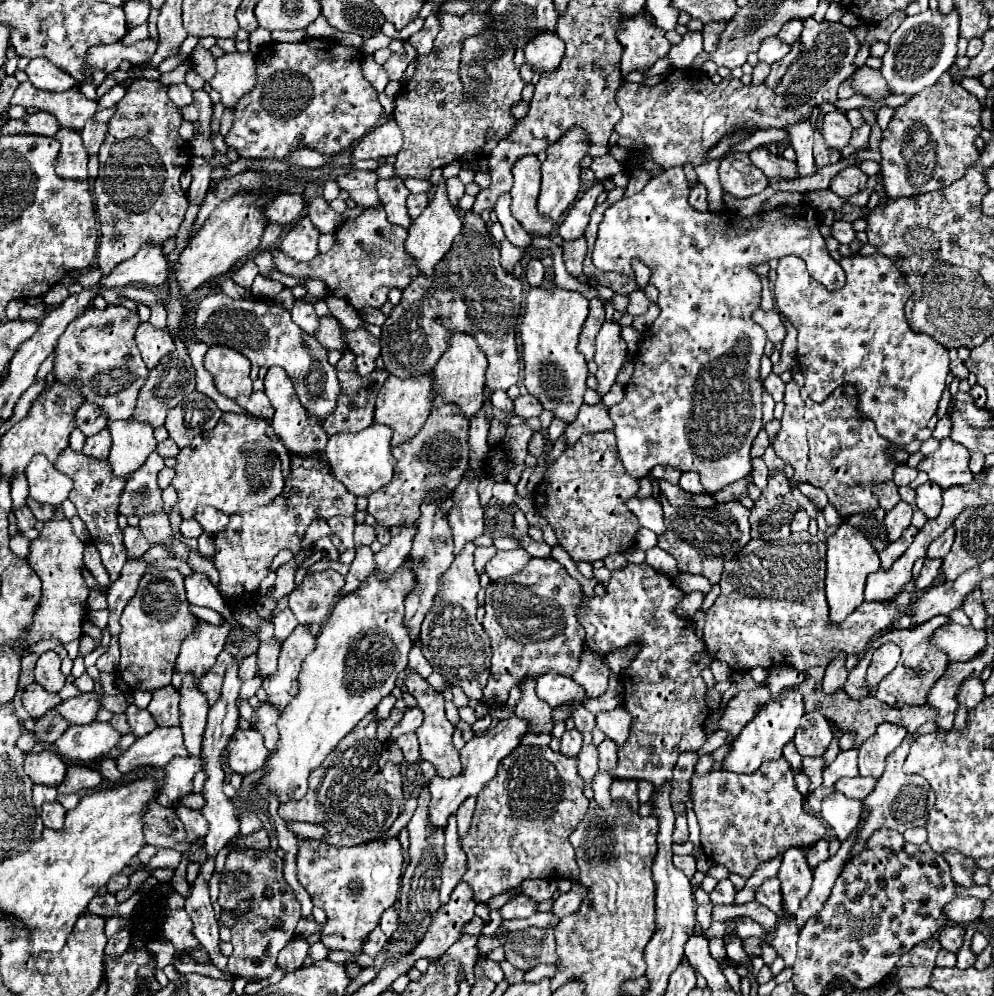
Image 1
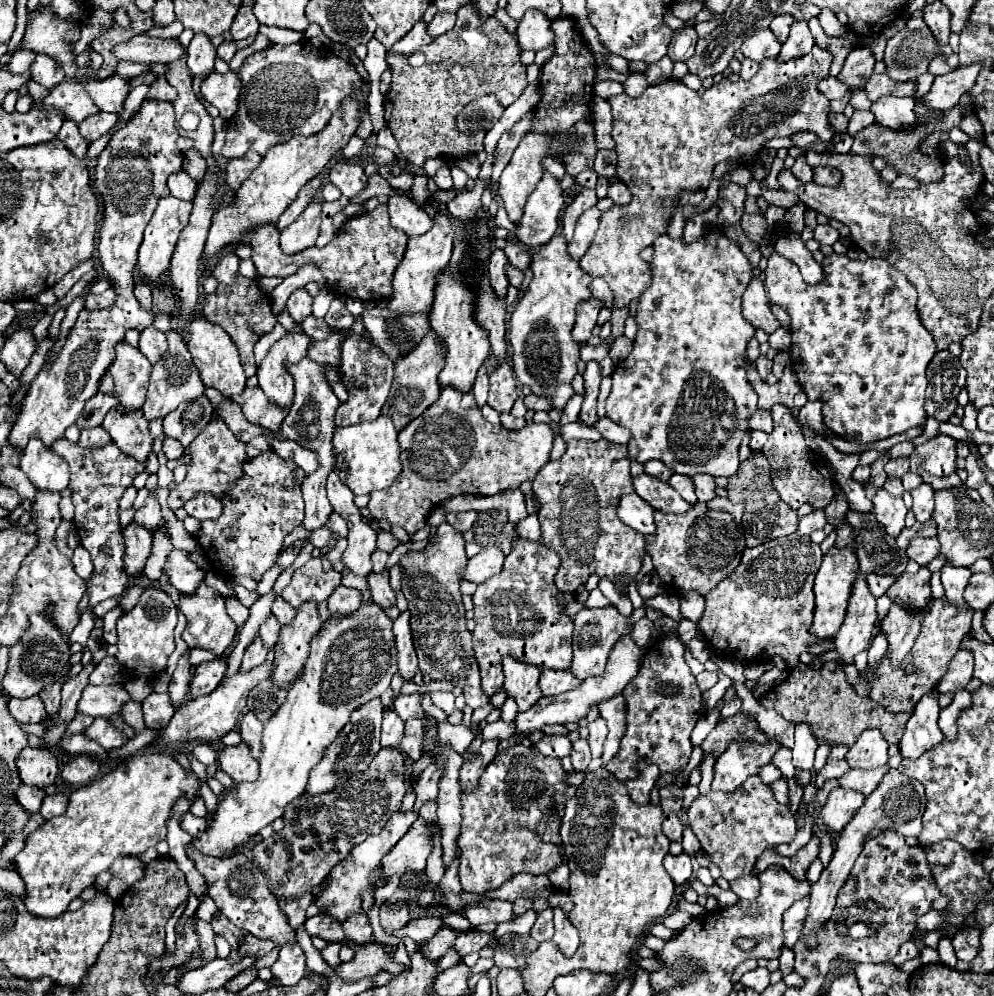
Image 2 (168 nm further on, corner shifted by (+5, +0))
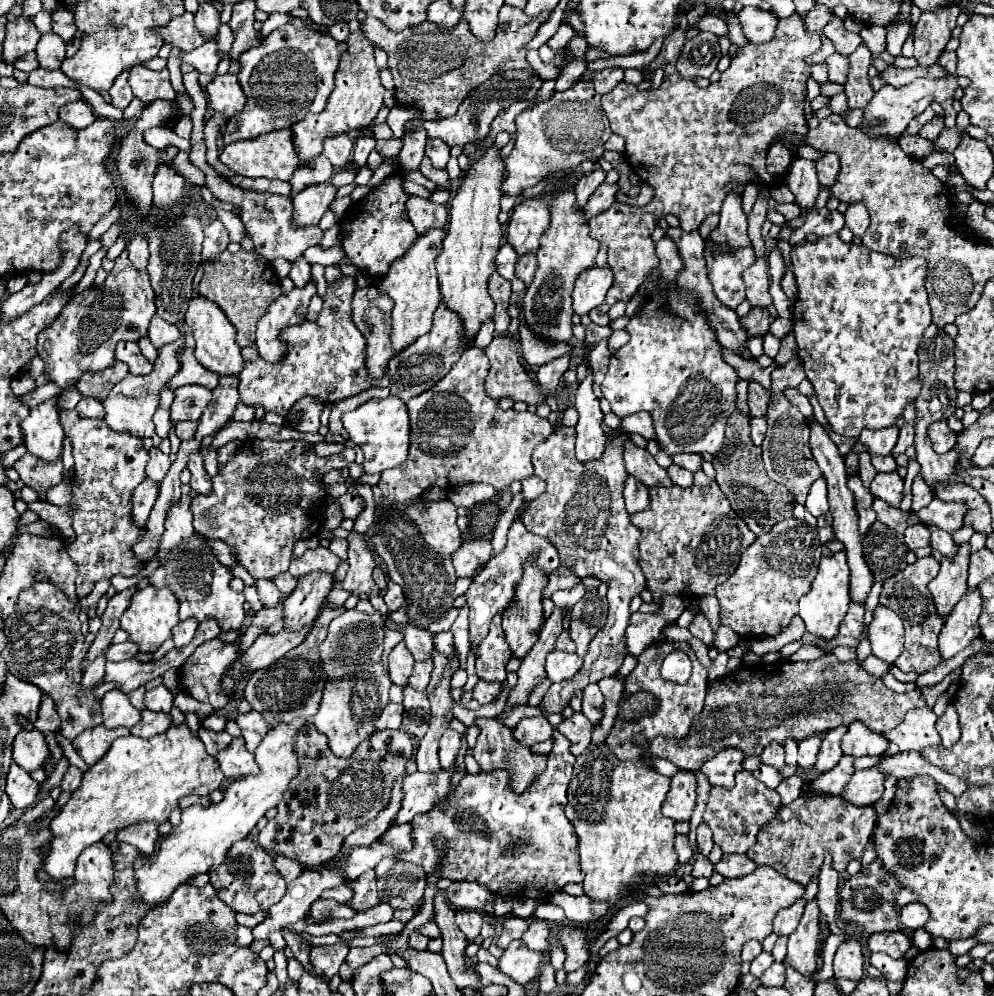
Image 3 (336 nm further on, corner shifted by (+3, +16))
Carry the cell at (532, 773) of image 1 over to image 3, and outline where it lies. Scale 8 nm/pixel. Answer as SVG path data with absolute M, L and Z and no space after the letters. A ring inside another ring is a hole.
M477 718L475 724L481 728L481 734L477 738L477 744L473 748L475 752L475 760L481 766L481 772L491 772L491 770L507 770L509 778L511 778L511 788L517 794L523 794L533 778L541 776L541 772L545 772L545 764L547 764L547 754L535 754L529 748L525 748L523 744L517 744L515 736L513 736L513 728L503 726L501 722L497 722L495 718Z

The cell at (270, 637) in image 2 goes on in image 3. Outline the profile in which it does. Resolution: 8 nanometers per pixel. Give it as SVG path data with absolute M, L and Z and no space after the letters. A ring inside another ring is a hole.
M257 580L255 586L257 586L259 598L261 598L261 602L263 602L265 608L271 608L271 606L275 606L281 600L281 592L277 590L277 586L273 582L269 582L269 580Z

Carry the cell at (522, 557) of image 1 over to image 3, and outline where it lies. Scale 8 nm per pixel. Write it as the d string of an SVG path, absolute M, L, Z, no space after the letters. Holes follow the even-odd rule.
M469 540L463 542L461 548L453 554L453 566L455 574L461 576L473 576L475 570L489 562L493 554L493 546L489 540Z

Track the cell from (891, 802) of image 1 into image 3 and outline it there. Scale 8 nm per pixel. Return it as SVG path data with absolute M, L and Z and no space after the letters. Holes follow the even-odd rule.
M817 898L805 904L803 918L797 930L789 936L787 958L793 968L797 968L803 976L809 976L817 970L817 958L821 950L821 910Z

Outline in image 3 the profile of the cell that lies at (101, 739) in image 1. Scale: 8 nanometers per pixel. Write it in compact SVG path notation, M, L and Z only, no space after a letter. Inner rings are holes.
M111 690L101 698L101 712L105 728L133 728L141 720L139 710L119 690Z

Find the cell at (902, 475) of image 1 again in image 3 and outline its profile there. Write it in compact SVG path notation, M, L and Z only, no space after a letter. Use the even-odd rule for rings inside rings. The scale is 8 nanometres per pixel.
M905 424L903 428L901 428L901 434L899 434L899 440L897 440L897 444L895 444L895 448L893 448L893 456L897 456L897 454L903 454L909 446L913 446L913 440L915 440L915 428L911 426L911 424Z

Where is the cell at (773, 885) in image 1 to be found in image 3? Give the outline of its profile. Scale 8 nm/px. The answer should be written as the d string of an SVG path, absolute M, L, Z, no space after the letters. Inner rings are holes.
M725 854L719 864L715 864L715 870L723 874L725 878L741 878L755 870L757 866L747 854Z

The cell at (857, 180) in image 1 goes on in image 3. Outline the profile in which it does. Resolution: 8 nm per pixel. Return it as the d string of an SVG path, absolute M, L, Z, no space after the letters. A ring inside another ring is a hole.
M823 154L817 160L817 176L819 176L821 186L833 184L837 172L839 172L839 156L837 154Z

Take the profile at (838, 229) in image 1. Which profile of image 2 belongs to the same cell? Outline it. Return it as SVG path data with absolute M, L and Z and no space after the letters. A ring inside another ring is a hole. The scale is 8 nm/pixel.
M823 224L823 226L817 226L813 230L813 238L819 242L819 244L835 244L839 240L839 232L835 228L831 228L829 224Z

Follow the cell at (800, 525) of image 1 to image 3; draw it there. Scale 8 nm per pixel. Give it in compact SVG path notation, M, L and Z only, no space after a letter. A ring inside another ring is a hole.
M817 480L813 488L809 490L807 502L805 502L807 512L811 512L815 518L823 516L829 510L827 484L825 480Z

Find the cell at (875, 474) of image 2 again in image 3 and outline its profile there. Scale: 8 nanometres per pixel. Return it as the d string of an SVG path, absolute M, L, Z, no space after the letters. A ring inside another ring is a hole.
M891 426L891 428L885 428L885 430L877 430L877 432L865 430L865 432L861 432L859 442L867 446L869 454L887 456L887 454L891 454L891 450L895 446L897 436L899 436L899 428L897 426Z

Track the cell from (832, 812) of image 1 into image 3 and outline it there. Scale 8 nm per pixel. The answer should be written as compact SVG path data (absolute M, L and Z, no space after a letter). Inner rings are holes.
M877 768L857 770L843 788L845 802L853 806L873 806L883 796L883 774Z

